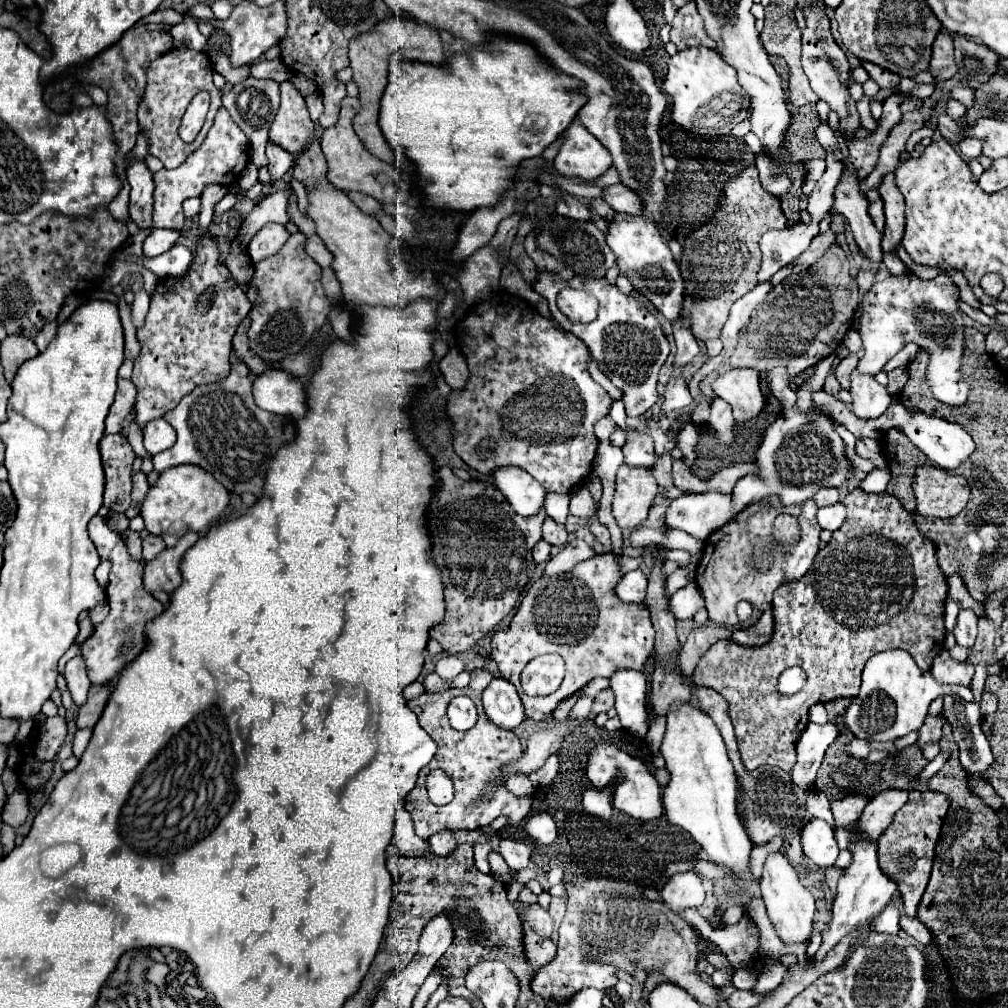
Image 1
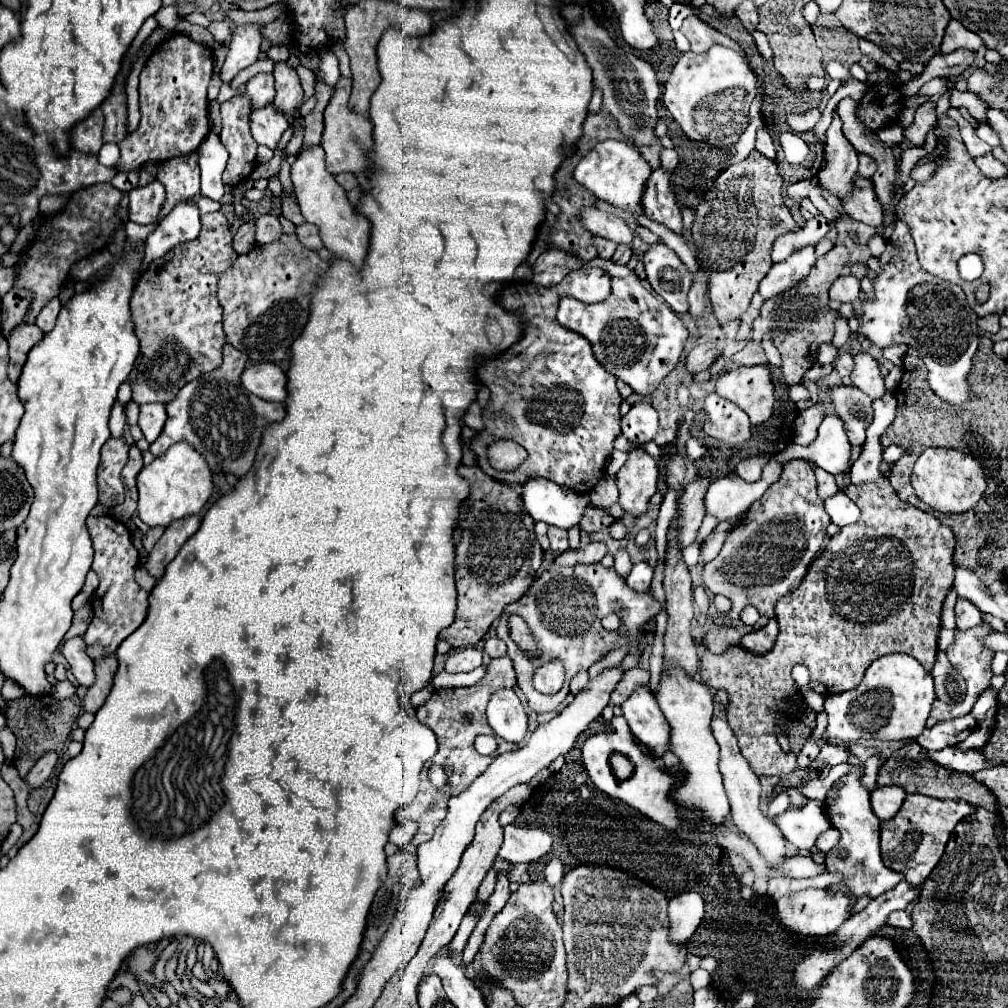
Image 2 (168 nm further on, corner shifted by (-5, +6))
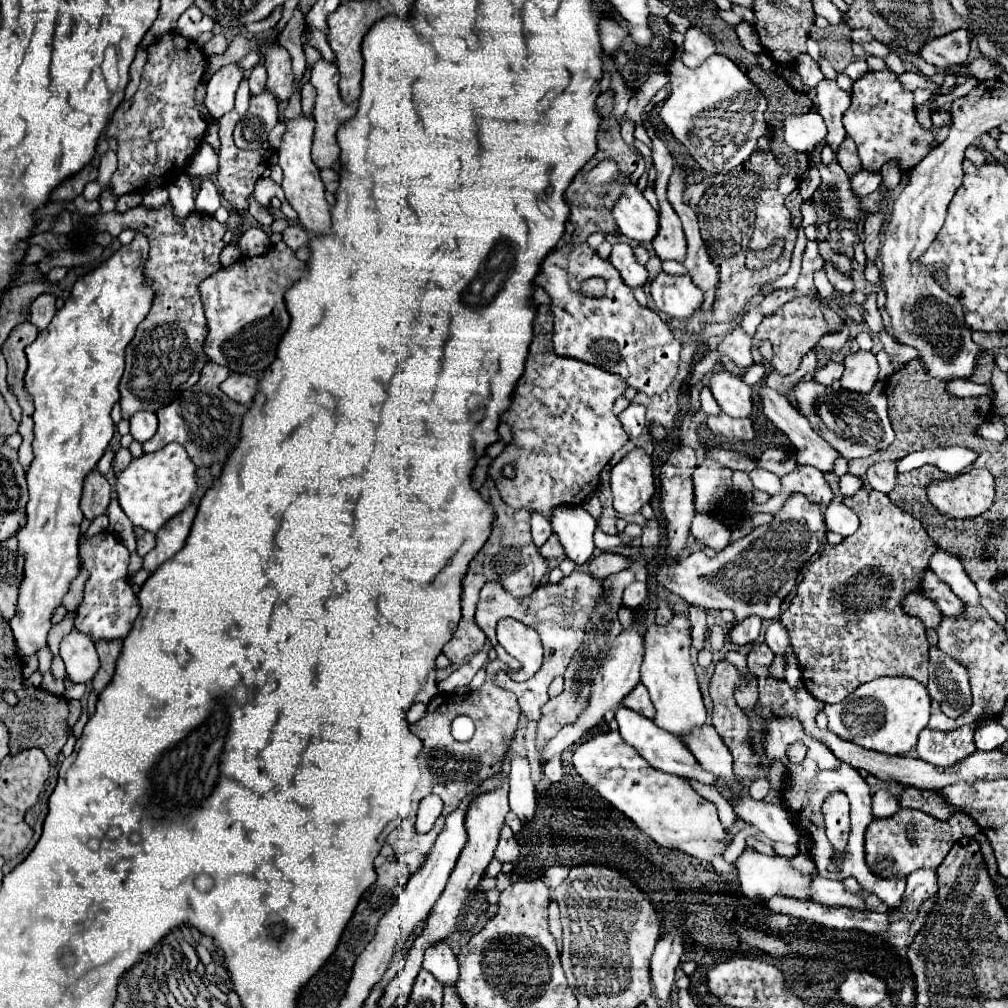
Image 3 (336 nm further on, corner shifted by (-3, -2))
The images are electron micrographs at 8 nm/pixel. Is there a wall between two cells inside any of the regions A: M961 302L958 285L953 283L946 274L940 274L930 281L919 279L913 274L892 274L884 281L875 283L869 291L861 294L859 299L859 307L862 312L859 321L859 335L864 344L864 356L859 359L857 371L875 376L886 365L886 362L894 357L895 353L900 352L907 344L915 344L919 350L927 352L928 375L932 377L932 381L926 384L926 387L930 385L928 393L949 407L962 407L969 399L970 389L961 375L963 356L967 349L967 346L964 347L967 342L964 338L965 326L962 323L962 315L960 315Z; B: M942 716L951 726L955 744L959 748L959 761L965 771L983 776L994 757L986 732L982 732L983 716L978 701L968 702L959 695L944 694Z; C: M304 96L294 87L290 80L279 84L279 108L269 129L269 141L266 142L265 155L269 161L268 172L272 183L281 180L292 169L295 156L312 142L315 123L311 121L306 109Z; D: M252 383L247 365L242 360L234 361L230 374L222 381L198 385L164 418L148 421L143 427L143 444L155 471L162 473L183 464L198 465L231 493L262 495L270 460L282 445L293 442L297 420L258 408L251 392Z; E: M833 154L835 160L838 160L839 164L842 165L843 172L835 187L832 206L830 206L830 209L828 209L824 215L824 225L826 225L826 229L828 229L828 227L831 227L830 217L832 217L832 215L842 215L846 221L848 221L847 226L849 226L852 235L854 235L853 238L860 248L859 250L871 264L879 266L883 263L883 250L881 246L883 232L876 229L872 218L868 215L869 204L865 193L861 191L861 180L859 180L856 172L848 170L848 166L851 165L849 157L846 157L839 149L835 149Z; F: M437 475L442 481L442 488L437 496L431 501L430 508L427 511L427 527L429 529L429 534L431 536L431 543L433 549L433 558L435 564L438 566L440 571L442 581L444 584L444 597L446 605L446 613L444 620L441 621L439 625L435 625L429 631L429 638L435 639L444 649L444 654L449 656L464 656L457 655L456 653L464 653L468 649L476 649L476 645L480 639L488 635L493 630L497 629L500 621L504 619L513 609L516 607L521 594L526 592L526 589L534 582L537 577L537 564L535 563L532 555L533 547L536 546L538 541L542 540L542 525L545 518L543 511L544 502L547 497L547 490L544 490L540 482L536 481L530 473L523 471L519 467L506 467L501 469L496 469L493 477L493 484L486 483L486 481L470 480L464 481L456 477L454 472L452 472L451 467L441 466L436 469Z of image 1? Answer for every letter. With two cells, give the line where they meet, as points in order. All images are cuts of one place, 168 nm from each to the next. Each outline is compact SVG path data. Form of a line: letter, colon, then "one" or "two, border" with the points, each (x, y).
A: one
B: one
C: two, border (269, 140), (288, 150), (294, 156)
D: two, border (162, 418), (173, 429), (175, 440), (168, 448), (151, 456)
E: one
F: two, border (493, 483), (512, 508), (522, 516), (531, 516), (542, 511)

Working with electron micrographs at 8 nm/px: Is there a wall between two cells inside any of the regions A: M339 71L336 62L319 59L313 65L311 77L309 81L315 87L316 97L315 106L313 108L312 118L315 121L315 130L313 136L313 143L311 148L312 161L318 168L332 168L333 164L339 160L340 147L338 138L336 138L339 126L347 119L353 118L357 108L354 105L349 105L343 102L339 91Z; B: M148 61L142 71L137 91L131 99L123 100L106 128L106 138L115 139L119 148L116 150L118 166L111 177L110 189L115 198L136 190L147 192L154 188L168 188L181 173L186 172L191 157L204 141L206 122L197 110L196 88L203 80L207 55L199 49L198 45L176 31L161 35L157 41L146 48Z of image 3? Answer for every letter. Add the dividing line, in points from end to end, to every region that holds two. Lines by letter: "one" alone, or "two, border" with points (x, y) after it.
A: one
B: one

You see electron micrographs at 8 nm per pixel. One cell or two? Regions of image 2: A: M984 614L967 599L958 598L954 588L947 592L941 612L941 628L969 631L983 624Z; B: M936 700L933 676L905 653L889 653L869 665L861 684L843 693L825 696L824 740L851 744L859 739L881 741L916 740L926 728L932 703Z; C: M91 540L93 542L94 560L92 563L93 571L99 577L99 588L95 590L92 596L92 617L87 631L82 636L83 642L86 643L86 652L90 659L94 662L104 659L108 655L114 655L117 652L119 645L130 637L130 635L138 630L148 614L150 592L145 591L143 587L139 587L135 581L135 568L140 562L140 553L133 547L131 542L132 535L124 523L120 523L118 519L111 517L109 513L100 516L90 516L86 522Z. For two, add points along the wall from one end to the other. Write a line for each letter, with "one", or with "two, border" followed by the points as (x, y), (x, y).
A: two, border (958, 598), (954, 605), (956, 627)
B: one
C: one

